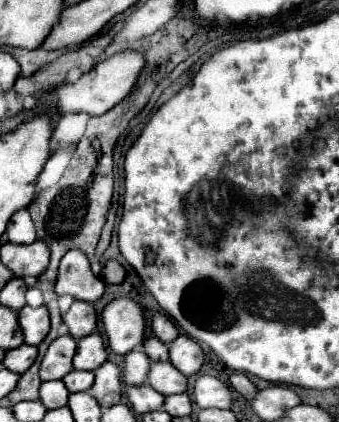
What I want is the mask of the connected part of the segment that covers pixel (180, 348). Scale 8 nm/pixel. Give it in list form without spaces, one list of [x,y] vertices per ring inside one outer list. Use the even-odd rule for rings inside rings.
[[[180,335],[170,345],[170,357],[172,357],[172,365],[186,377],[196,375],[204,363],[204,353],[200,345],[186,335]]]

